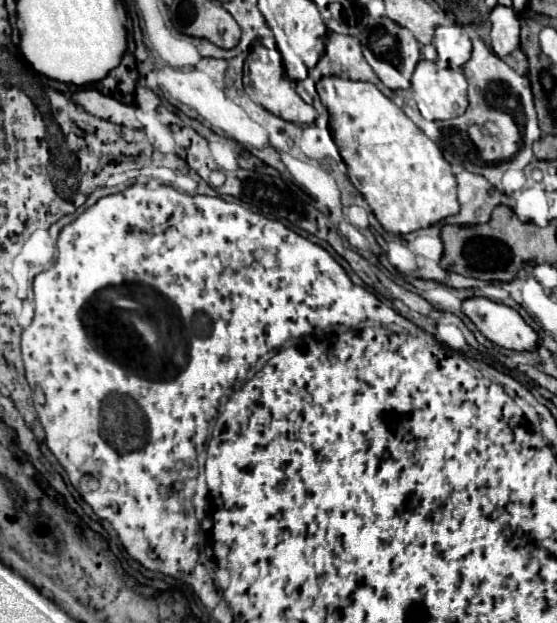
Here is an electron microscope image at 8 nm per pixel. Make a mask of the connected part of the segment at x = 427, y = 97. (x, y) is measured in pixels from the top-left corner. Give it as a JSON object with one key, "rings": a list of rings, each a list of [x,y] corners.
{"rings":[[[421,59],[417,63],[413,79],[411,79],[411,95],[427,121],[435,119],[453,119],[465,113],[467,109],[467,79],[461,71],[453,69],[439,69],[433,61]]]}

